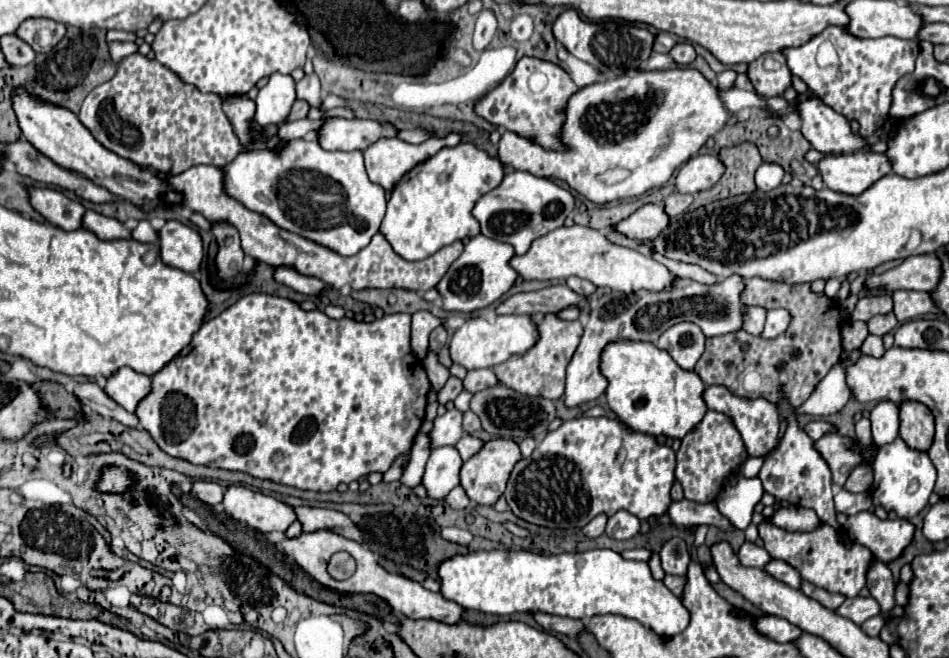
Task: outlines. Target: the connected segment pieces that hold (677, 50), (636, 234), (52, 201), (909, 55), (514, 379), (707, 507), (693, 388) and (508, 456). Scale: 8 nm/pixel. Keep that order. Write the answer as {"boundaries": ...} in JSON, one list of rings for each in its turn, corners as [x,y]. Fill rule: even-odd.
{"boundaries":[[[[676,43],[670,49],[670,57],[678,63],[678,65],[690,65],[696,59],[696,51],[690,43]]],[[[644,205],[628,219],[620,221],[614,231],[622,233],[628,239],[652,241],[656,239],[668,225],[668,215],[664,215],[662,205]]],[[[40,187],[32,189],[32,207],[52,225],[64,231],[76,231],[82,227],[82,217],[86,209],[78,203],[68,199],[62,191]]],[[[828,27],[812,43],[804,47],[792,47],[782,51],[786,55],[788,67],[794,75],[798,75],[816,97],[820,97],[826,105],[830,105],[836,113],[844,115],[848,121],[858,121],[860,137],[872,139],[880,127],[886,125],[890,105],[892,105],[892,91],[898,79],[914,71],[916,57],[920,53],[918,41],[904,41],[896,37],[882,37],[882,39],[860,39],[852,35],[846,27]],[[824,41],[834,41],[836,51],[840,55],[840,75],[834,71],[820,69],[816,65],[818,47]]],[[[550,313],[538,327],[540,327],[540,339],[538,339],[536,347],[532,347],[532,351],[528,351],[528,355],[524,355],[524,357],[508,359],[508,363],[494,367],[494,371],[502,385],[506,385],[518,393],[556,401],[564,395],[566,367],[582,337],[582,323],[580,321],[560,321],[554,313]]],[[[672,501],[668,507],[668,515],[676,525],[716,525],[724,531],[732,529],[728,519],[720,515],[714,503],[696,503],[696,501]]],[[[624,341],[624,343],[610,343],[604,349],[602,361],[600,361],[600,371],[608,379],[608,389],[606,389],[606,399],[610,409],[634,431],[646,433],[652,437],[664,435],[668,439],[684,439],[690,431],[698,427],[698,423],[704,419],[708,407],[704,401],[704,391],[706,383],[696,375],[694,371],[682,369],[668,351],[658,349],[654,343],[636,343],[636,341]]],[[[490,439],[490,441],[486,441],[476,455],[472,455],[468,461],[464,461],[462,471],[460,471],[462,489],[466,491],[466,495],[474,503],[478,503],[478,505],[494,505],[498,501],[498,497],[504,493],[508,475],[510,475],[512,467],[516,465],[516,461],[520,457],[522,457],[520,449],[512,439]]]]}

